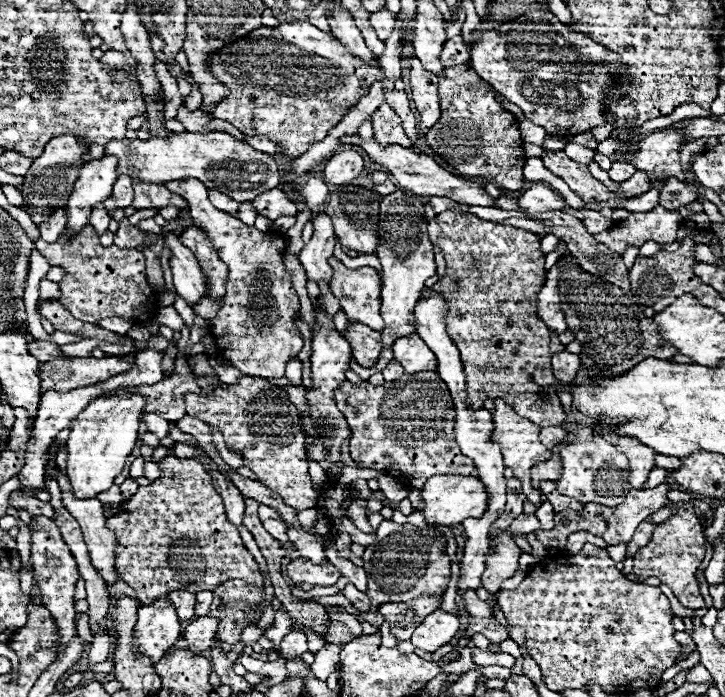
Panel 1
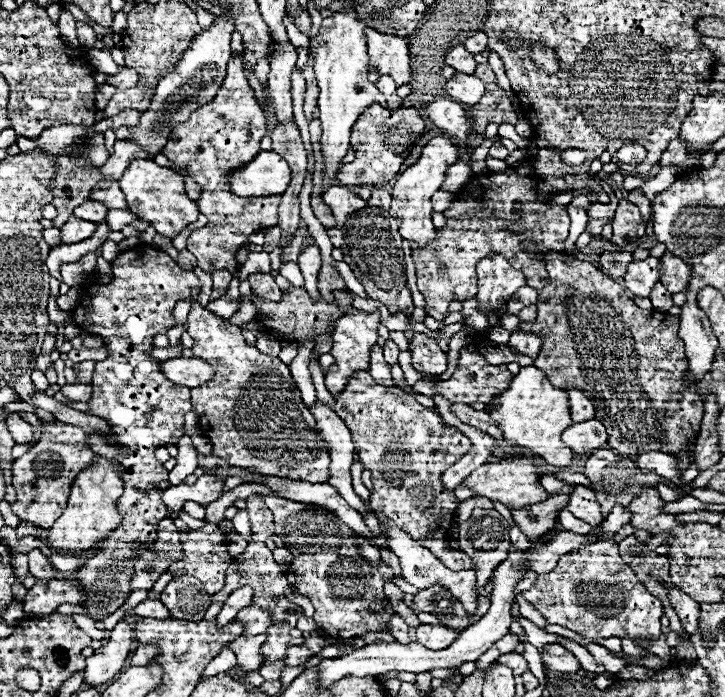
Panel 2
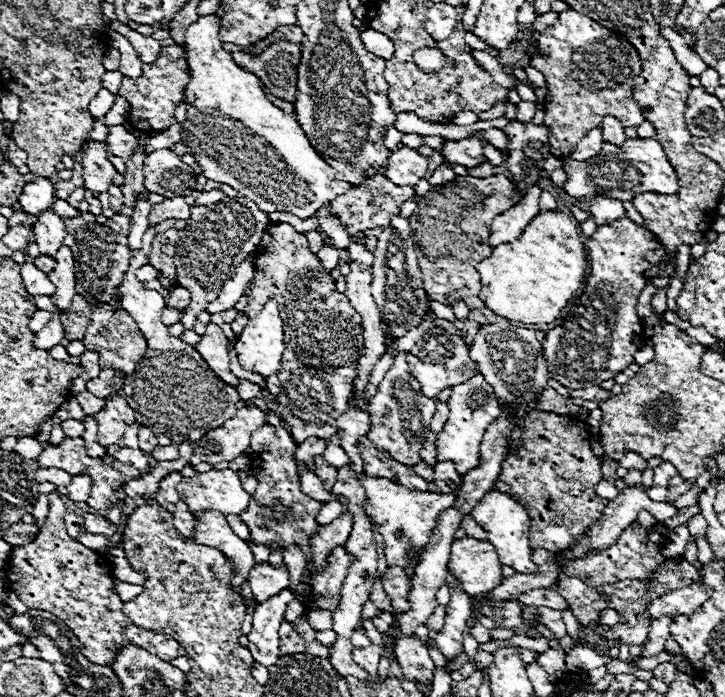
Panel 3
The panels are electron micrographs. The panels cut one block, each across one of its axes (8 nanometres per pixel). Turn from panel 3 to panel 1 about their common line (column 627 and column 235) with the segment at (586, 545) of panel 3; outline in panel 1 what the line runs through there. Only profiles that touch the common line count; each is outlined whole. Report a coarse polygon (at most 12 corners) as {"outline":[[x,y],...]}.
{"outline":[[194,456],[212,474],[228,520],[242,526],[244,498],[224,474],[210,470],[206,456]]}

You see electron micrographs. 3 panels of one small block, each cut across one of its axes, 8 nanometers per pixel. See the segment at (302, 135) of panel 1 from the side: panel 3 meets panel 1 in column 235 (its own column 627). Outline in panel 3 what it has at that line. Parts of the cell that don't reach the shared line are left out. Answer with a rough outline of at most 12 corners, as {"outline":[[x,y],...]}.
{"outline":[[576,10],[530,66],[548,82],[550,154],[604,116],[640,126],[638,52]]}

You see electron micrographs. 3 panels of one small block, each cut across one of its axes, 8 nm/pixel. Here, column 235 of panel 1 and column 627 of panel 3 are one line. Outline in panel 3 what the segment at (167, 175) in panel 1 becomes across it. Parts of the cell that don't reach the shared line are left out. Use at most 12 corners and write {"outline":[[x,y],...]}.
{"outline":[[654,138],[564,160],[574,198],[676,194],[678,178]]}

